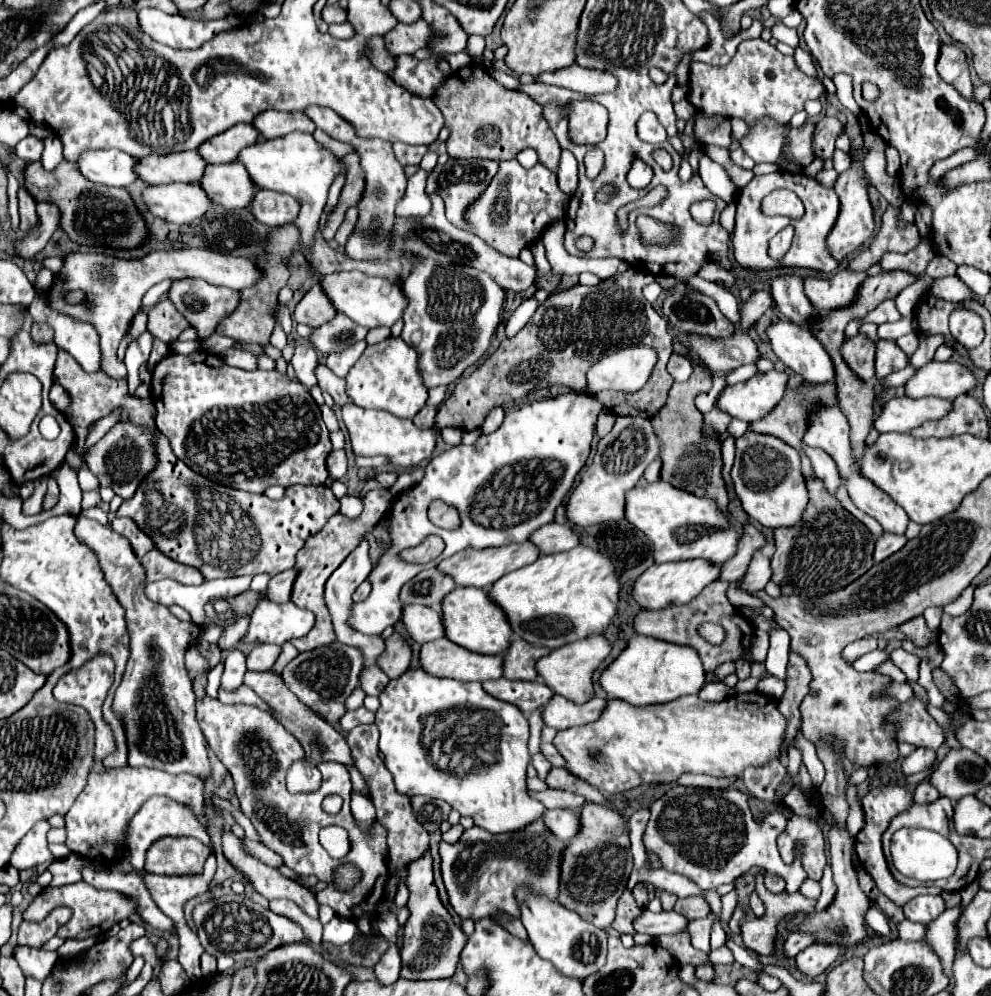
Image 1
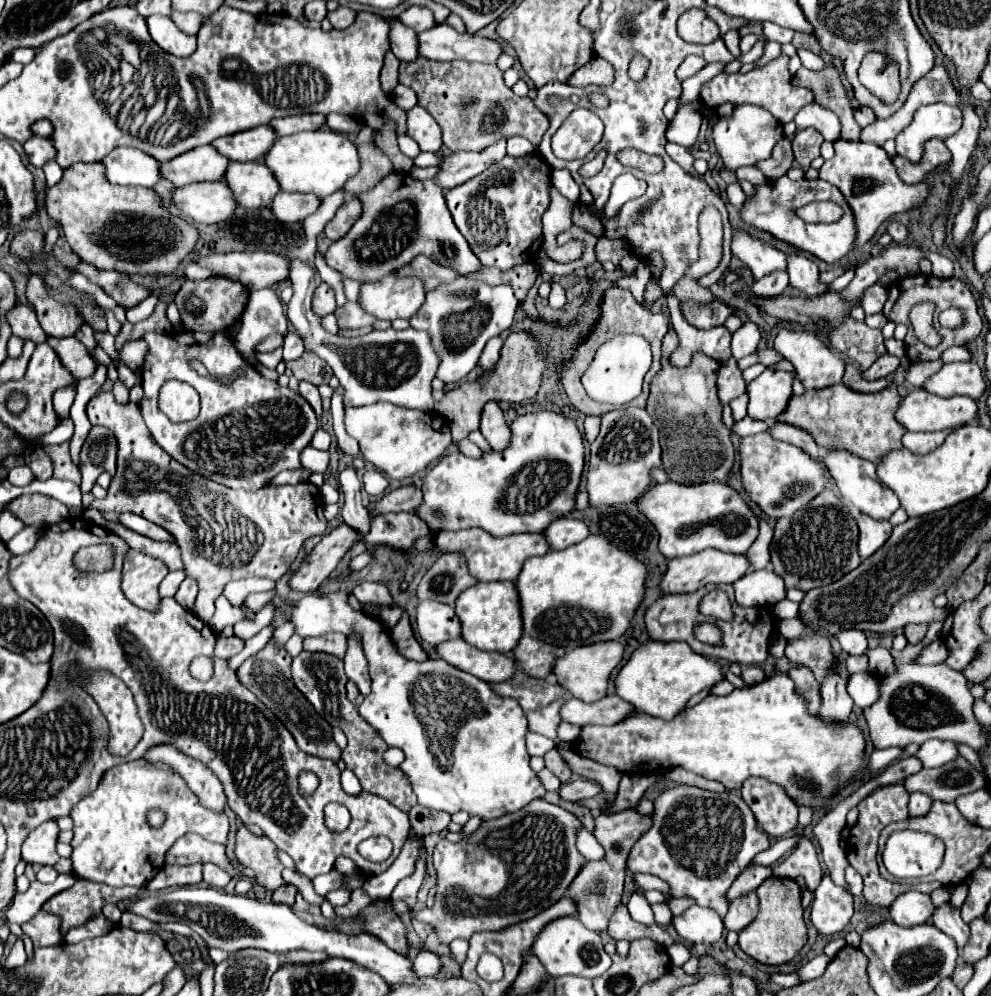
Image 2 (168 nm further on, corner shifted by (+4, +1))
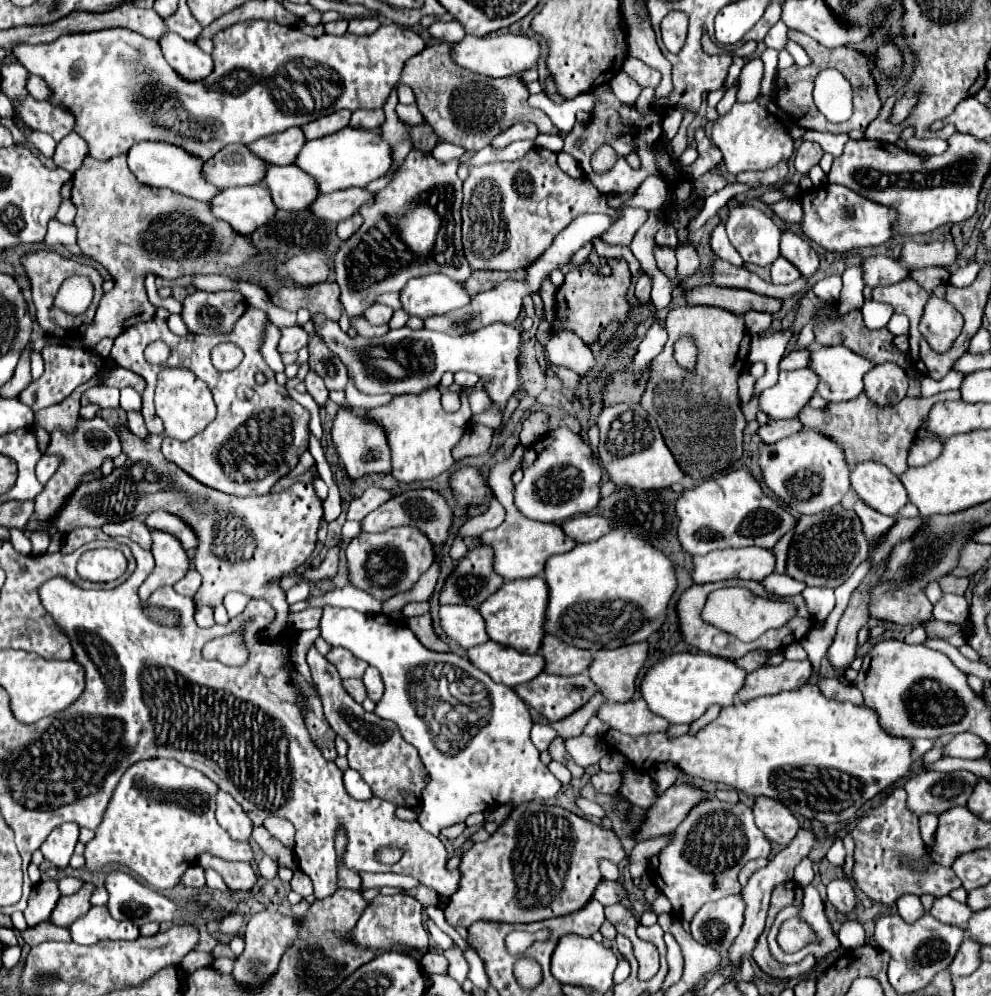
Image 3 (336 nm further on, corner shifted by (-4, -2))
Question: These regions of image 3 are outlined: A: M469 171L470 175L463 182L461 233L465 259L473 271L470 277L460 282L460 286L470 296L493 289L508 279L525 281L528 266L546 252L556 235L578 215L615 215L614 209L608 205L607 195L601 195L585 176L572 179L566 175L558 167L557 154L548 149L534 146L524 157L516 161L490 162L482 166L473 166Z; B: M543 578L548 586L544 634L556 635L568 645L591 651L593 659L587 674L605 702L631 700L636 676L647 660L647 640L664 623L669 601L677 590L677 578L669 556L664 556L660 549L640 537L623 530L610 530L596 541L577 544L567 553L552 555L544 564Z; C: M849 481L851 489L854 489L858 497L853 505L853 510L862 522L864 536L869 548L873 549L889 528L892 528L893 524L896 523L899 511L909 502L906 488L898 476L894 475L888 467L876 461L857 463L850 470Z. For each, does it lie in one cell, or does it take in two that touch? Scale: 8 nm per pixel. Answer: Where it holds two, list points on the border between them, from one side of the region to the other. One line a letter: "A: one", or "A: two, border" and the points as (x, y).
A: two, border (526, 269), (521, 268), (511, 271), (496, 269), (473, 270)
B: two, border (646, 642), (631, 642), (611, 649), (598, 649), (592, 653)
C: two, border (858, 500), (861, 499), (879, 512), (897, 517)

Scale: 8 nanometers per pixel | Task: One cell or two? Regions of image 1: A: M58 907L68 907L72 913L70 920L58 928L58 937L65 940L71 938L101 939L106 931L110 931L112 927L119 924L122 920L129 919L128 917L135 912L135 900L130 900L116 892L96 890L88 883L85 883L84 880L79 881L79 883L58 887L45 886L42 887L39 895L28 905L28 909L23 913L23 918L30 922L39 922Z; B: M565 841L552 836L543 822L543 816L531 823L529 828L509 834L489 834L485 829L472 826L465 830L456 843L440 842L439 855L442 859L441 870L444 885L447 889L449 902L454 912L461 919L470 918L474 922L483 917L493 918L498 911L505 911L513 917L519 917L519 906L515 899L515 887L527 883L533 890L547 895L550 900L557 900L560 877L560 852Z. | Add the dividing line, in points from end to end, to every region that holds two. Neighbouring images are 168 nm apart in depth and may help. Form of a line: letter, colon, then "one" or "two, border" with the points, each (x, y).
A: one
B: one

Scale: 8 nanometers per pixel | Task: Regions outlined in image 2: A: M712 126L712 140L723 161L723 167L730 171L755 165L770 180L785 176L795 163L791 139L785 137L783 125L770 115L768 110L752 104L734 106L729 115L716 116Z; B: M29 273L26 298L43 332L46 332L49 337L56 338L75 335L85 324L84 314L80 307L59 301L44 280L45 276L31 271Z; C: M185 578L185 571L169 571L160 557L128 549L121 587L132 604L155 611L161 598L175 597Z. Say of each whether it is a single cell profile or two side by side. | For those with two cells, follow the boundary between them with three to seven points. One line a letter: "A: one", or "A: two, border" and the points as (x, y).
A: two, border (785, 137), (772, 148), (771, 153), (765, 159), (754, 164)
B: one
C: two, border (169, 571), (158, 584), (158, 594), (161, 597)

